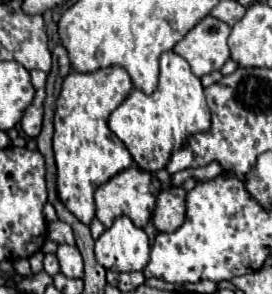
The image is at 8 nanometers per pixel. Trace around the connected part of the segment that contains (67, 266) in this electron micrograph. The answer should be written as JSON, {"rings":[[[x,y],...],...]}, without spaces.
{"rings":[[[60,244],[56,250],[56,256],[60,260],[60,272],[66,278],[82,278],[84,276],[84,264],[82,264],[82,256],[78,252],[76,246],[68,246],[68,244]]]}

